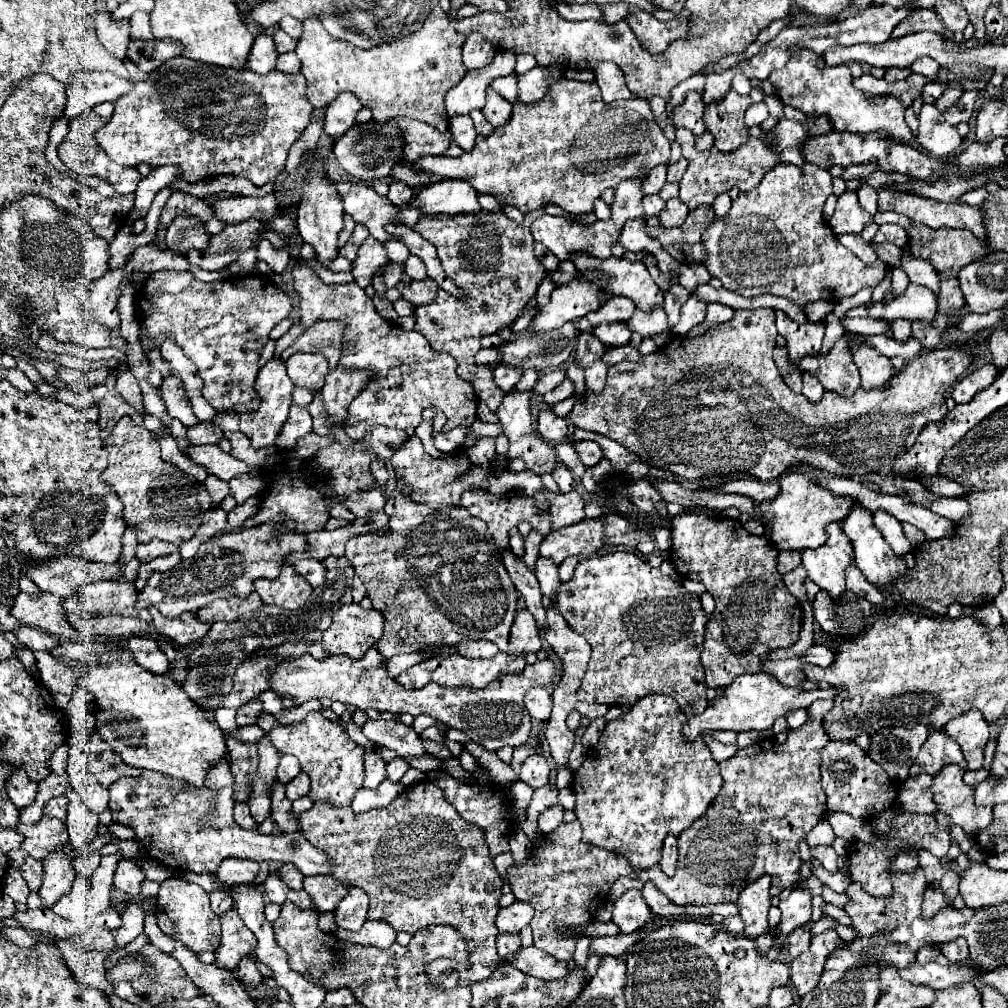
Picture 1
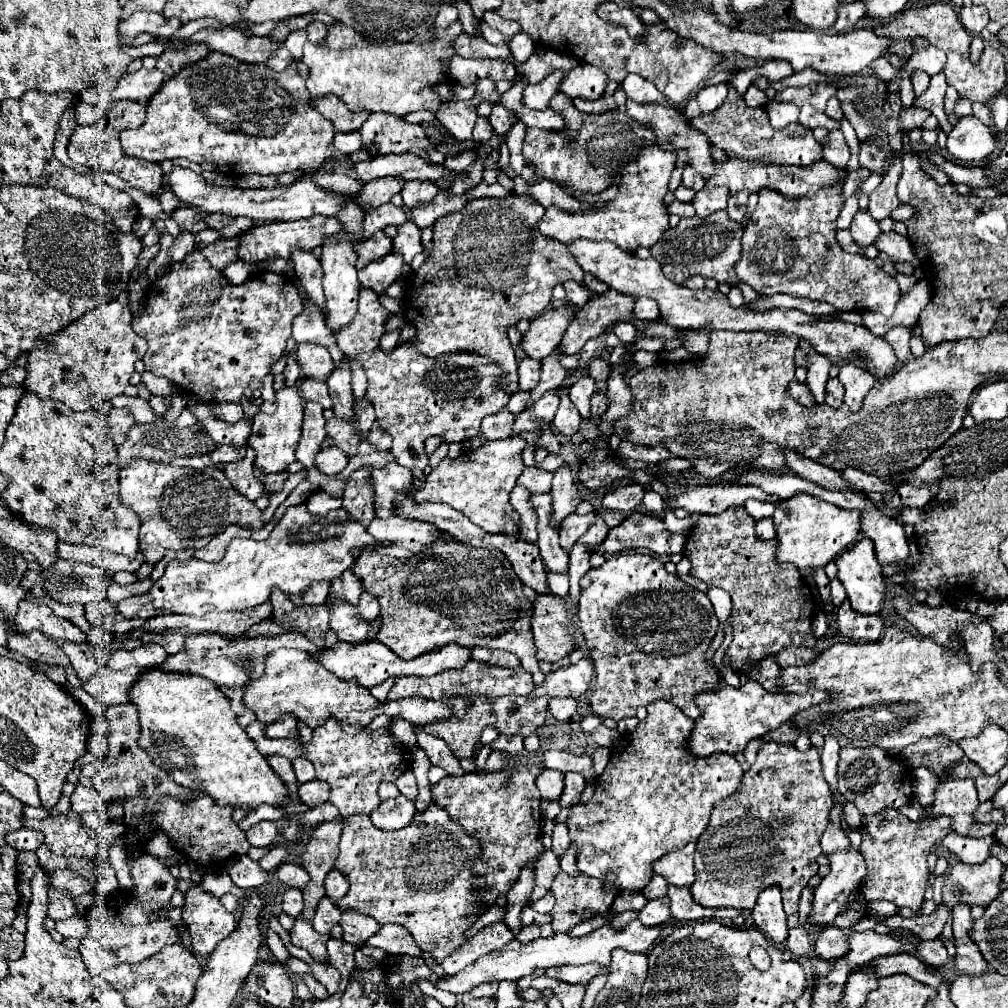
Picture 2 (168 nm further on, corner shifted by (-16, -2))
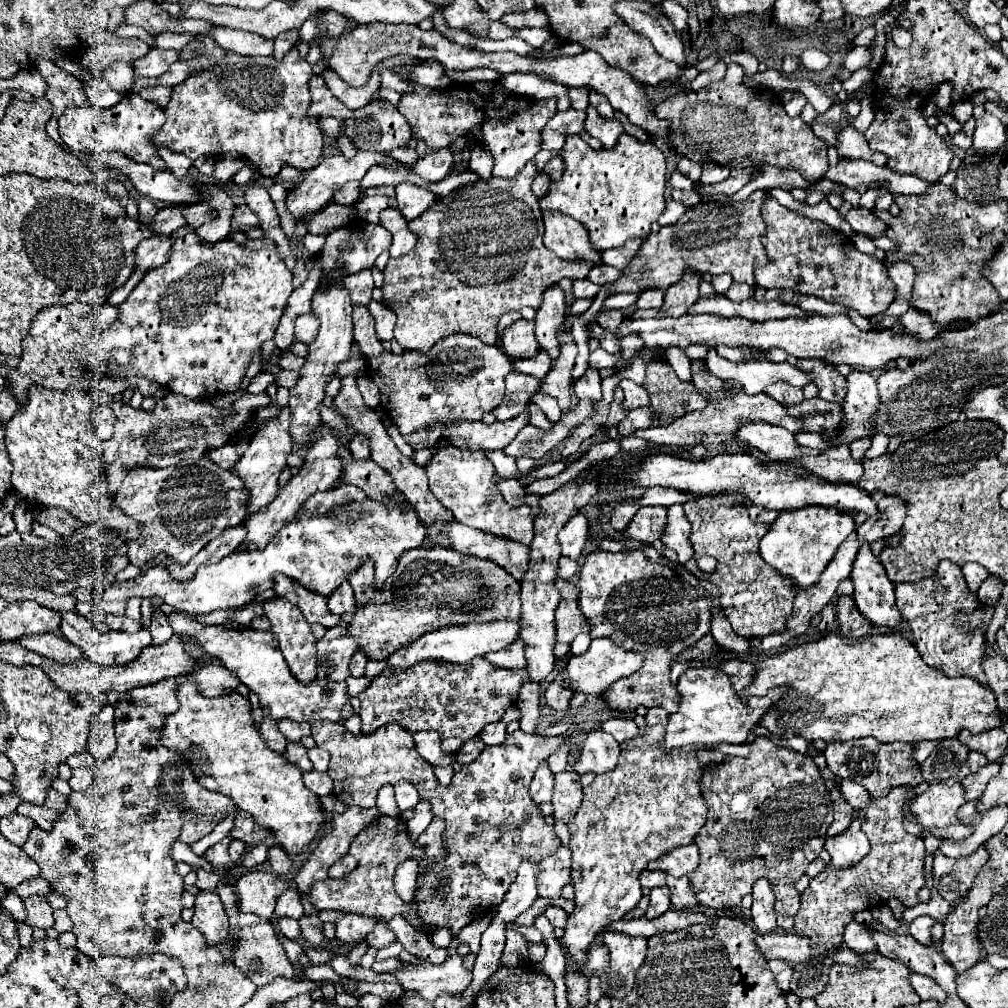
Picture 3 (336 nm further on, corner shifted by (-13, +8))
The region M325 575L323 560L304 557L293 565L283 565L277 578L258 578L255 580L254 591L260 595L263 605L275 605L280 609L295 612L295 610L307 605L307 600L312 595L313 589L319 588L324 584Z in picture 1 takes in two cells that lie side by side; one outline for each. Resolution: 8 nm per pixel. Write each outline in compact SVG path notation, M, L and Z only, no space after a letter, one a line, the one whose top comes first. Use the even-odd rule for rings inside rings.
M304 557L293 565L296 573L302 574L313 589L324 584L326 571L323 560Z
M285 564L279 570L279 577L255 580L254 591L260 595L263 605L275 605L295 612L307 605L313 588L302 574L296 573L294 565Z

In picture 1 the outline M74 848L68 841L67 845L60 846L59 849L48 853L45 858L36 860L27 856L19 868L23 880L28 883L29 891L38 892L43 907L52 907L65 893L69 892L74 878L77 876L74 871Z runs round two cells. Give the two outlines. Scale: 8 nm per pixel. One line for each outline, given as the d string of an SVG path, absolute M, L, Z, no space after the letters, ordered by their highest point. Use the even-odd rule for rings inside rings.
M68 841L67 845L48 853L41 858L44 875L40 889L37 891L43 907L52 907L65 893L69 892L74 878L74 848Z
M27 856L25 861L21 863L21 868L19 868L22 874L23 880L28 883L29 891L36 892L40 889L40 885L43 882L43 863L42 860L36 860Z

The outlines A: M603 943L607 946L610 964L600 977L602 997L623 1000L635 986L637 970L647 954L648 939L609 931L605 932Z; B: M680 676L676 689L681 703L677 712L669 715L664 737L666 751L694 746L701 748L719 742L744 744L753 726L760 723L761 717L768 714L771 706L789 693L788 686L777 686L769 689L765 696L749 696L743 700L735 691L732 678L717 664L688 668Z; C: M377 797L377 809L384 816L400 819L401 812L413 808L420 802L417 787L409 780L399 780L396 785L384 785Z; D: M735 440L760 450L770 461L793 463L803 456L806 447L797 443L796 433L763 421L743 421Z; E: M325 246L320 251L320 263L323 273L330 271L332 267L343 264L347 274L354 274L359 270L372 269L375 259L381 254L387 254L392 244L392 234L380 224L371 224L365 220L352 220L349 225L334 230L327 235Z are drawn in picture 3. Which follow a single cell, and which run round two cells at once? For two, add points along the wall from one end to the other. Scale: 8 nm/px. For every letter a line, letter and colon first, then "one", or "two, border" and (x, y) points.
A: one
B: one
C: two, border (394, 785), (393, 796), (397, 809), (400, 812)
D: one
E: one

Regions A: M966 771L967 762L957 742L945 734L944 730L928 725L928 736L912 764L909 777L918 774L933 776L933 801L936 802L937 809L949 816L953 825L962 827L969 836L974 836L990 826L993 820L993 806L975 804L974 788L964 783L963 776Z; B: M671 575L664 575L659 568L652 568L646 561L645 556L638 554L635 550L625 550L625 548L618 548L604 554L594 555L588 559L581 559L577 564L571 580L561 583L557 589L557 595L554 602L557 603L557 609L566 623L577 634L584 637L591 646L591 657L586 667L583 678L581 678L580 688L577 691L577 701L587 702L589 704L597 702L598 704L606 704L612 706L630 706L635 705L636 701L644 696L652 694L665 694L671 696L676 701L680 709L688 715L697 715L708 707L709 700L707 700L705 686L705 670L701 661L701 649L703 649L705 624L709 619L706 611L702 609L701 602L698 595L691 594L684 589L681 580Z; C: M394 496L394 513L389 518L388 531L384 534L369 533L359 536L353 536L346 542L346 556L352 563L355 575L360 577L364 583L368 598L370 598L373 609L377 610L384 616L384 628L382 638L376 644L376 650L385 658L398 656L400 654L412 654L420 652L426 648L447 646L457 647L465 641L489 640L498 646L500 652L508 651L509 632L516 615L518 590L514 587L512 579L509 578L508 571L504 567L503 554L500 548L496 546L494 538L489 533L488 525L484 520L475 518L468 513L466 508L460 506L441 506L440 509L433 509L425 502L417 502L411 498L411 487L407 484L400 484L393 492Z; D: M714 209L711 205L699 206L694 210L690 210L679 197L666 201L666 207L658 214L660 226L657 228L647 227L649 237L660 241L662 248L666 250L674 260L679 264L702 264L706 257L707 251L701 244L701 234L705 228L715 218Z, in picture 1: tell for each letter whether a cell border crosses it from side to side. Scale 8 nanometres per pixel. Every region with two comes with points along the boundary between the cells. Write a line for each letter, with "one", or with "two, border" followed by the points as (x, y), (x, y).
A: two, border (965, 772), (957, 764), (947, 764), (933, 777)
B: one
C: one
D: two, border (691, 210), (680, 226), (666, 227), (660, 225)

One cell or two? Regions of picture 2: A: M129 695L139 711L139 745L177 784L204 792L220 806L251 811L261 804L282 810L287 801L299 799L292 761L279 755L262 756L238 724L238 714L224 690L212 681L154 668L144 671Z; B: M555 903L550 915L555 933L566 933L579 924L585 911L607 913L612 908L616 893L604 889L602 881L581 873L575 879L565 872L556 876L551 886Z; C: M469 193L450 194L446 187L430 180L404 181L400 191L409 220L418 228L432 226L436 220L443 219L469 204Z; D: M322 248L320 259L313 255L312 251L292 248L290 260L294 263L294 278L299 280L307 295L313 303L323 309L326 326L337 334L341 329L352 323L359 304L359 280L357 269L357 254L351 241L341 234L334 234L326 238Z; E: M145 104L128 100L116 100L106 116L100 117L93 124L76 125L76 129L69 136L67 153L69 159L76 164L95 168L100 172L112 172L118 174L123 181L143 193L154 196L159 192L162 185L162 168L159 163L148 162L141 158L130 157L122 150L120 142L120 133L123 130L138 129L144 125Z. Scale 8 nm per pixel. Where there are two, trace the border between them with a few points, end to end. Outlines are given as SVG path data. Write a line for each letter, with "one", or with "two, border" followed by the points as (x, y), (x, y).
A: two, border (267, 758), (267, 763), (271, 769), (284, 782), (291, 799)
B: one
C: two, border (443, 187), (428, 201), (406, 210)
D: two, border (320, 259), (320, 268), (323, 271), (323, 308)
E: one

